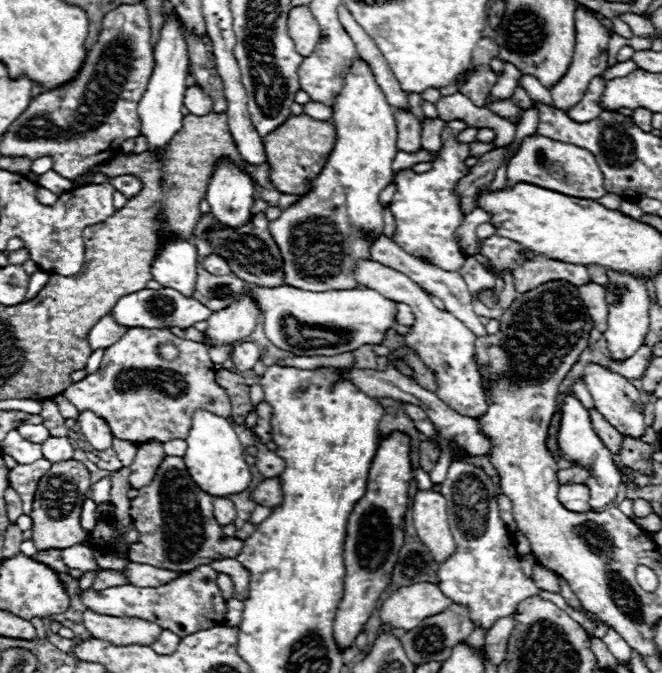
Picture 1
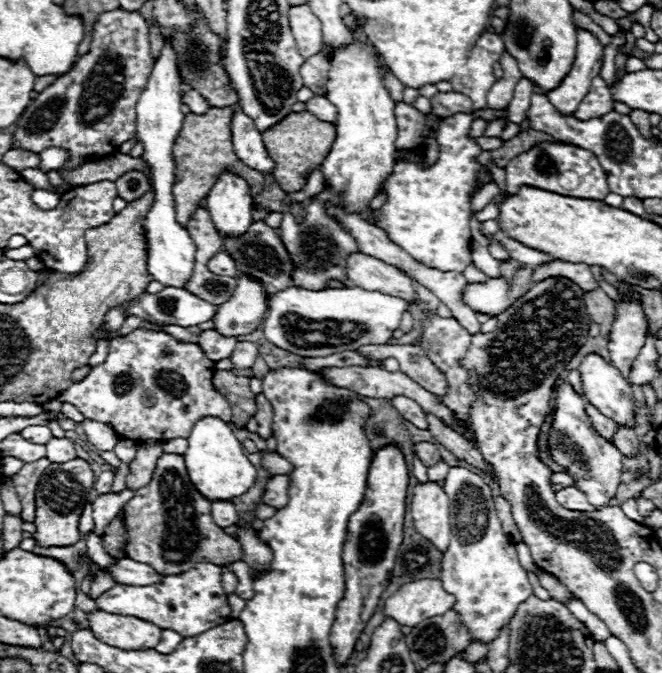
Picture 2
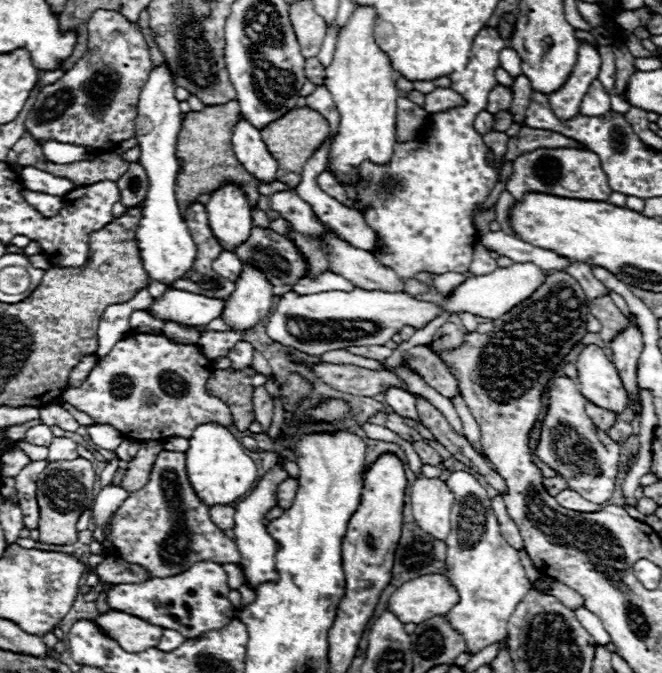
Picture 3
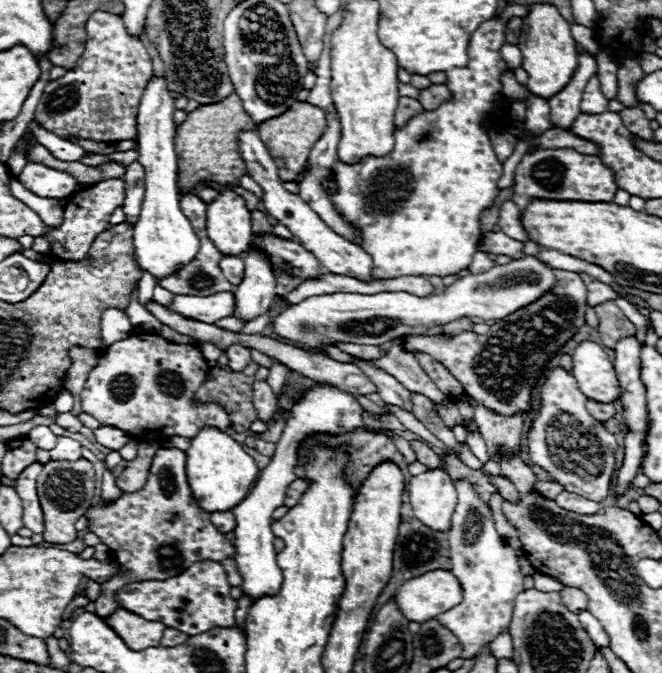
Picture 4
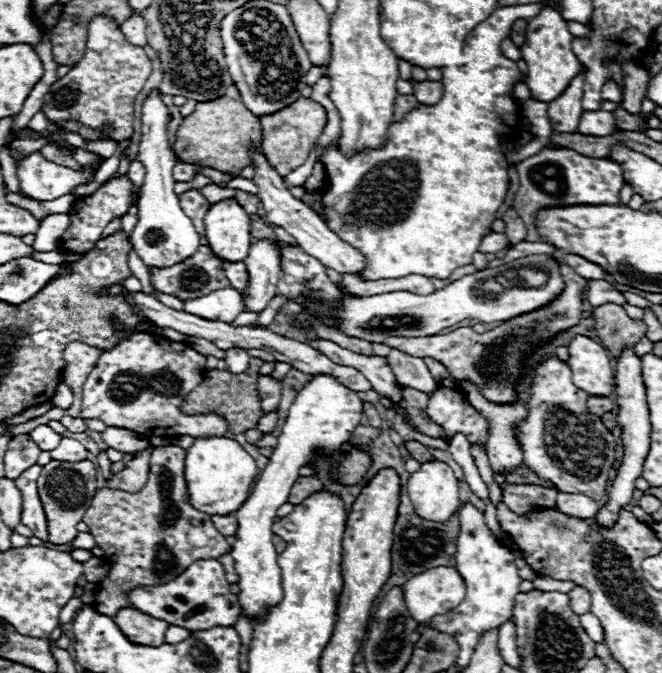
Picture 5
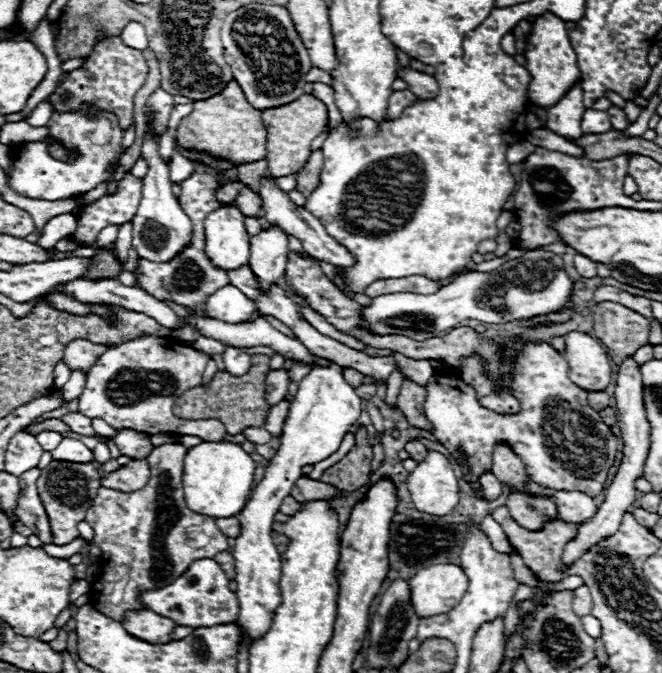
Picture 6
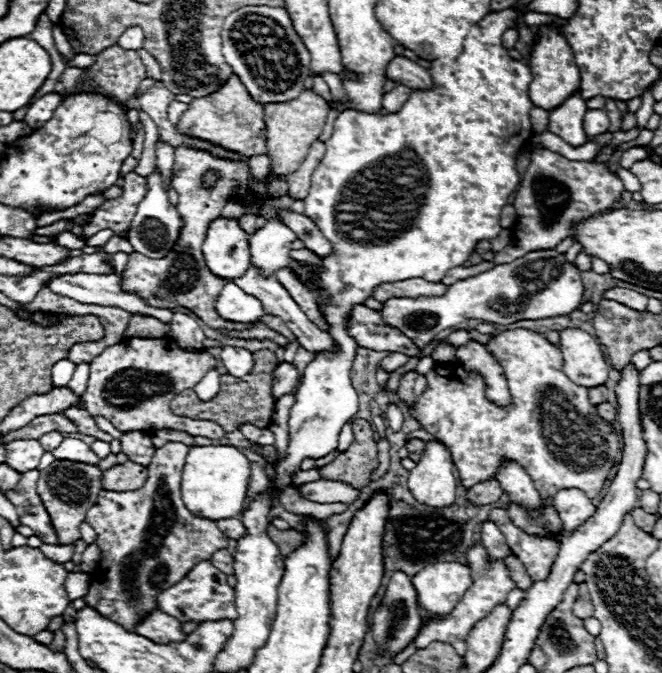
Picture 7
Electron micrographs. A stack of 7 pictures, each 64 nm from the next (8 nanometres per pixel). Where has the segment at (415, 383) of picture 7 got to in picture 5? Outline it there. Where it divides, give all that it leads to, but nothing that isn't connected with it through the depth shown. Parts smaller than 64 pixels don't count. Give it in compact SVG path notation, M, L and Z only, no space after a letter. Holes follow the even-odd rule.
M404 388L404 402L402 406L408 410L408 416L412 420L412 424L418 426L420 432L432 436L432 438L442 438L446 440L446 432L436 426L428 414L426 414L426 406L428 406L429 396L420 392L419 390L414 390L414 388Z

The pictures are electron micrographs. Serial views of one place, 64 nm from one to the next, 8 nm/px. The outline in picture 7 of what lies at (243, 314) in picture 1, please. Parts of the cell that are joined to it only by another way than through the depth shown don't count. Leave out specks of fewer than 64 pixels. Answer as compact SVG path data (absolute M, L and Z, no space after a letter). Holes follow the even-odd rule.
M280 220L266 222L250 236L252 266L260 268L266 276L274 276L276 270L286 268L290 264L290 246L294 240L296 234Z

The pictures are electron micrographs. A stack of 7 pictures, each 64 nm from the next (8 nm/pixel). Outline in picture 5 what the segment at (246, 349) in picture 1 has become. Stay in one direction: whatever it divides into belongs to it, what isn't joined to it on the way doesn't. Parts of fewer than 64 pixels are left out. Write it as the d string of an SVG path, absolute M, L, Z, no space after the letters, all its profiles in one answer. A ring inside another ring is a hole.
M230 348L230 350L226 350L224 362L226 362L226 366L228 366L228 370L232 374L242 374L248 368L250 356L248 356L248 352L244 348Z

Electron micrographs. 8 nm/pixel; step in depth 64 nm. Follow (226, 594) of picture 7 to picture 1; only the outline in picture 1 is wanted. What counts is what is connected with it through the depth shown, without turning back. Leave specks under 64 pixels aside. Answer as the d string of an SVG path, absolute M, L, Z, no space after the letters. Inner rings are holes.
M202 564L192 572L188 572L186 576L176 578L170 584L158 588L140 588L132 584L112 586L100 592L96 592L94 588L86 588L80 590L80 598L82 604L92 612L104 612L110 616L132 616L132 618L156 622L164 630L172 630L182 638L200 630L214 628L216 624L224 624L226 600L222 598L222 592L216 584L216 576L218 572L214 572L208 564Z

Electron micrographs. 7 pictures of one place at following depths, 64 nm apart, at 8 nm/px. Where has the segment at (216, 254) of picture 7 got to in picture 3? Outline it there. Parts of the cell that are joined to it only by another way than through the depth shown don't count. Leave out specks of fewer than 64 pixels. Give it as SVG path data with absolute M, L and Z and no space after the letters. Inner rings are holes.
M222 184L206 204L210 228L224 248L242 244L252 230L252 206L238 184Z

